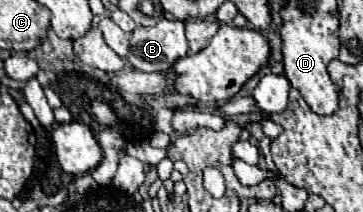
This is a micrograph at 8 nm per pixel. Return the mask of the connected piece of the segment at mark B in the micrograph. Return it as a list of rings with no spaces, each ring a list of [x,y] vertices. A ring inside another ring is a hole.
[[[162,18],[152,28],[138,26],[130,36],[128,62],[142,72],[164,72],[188,54],[184,24]]]

